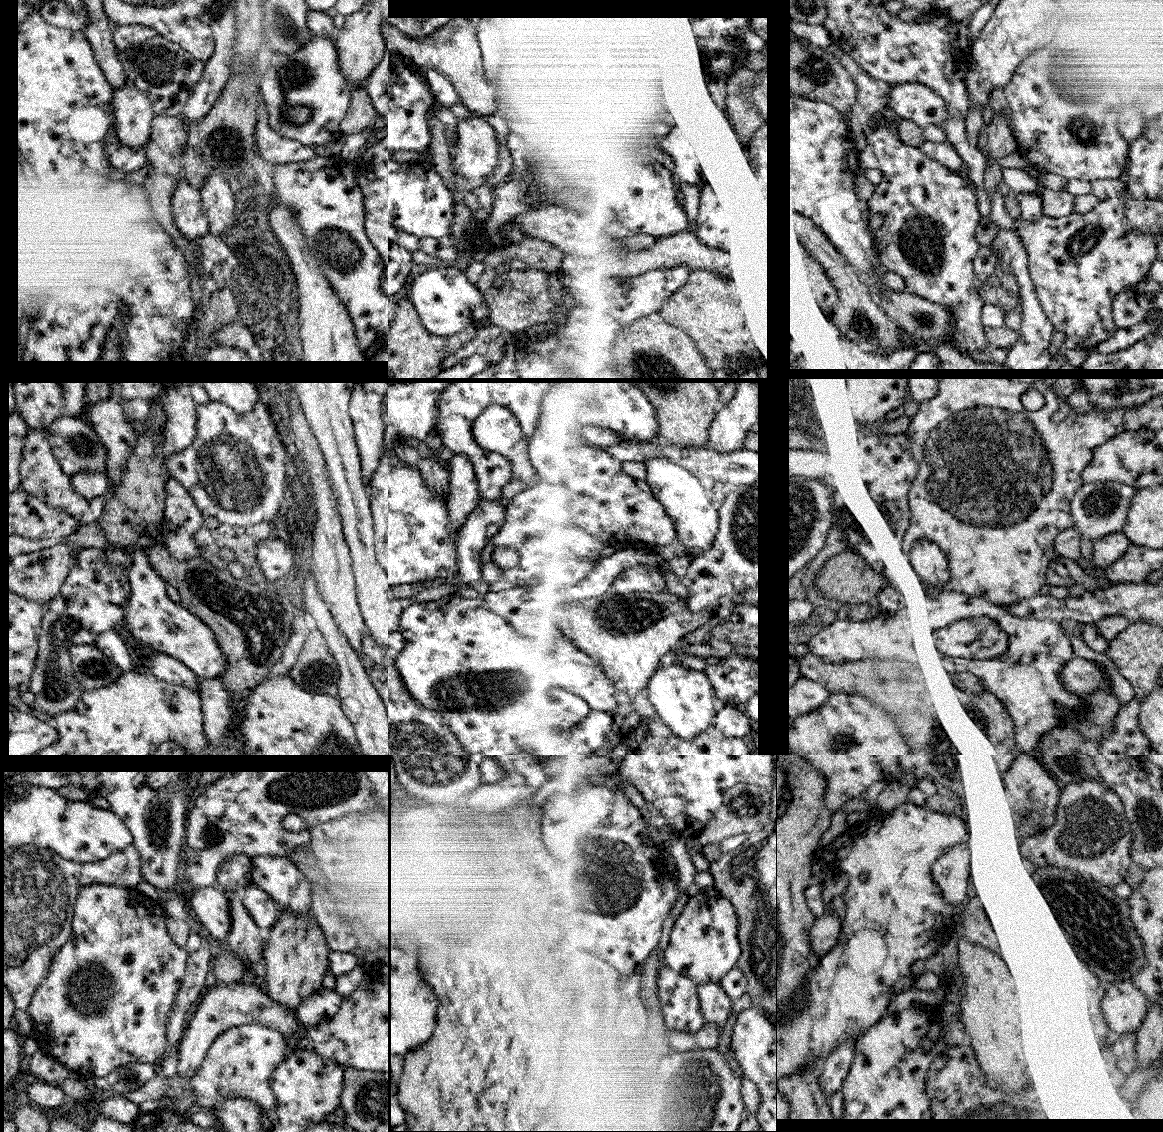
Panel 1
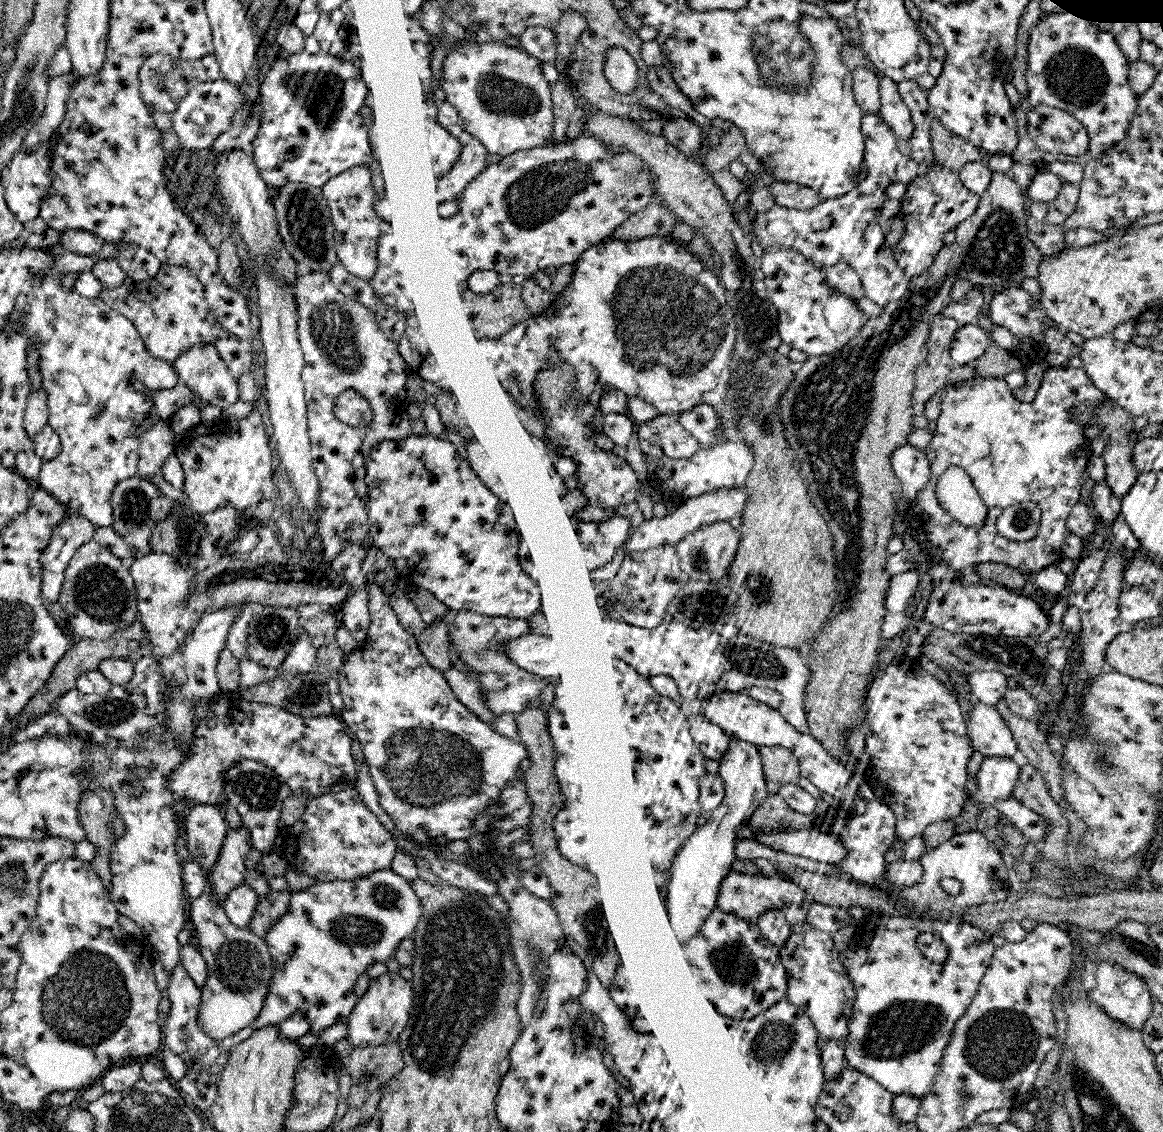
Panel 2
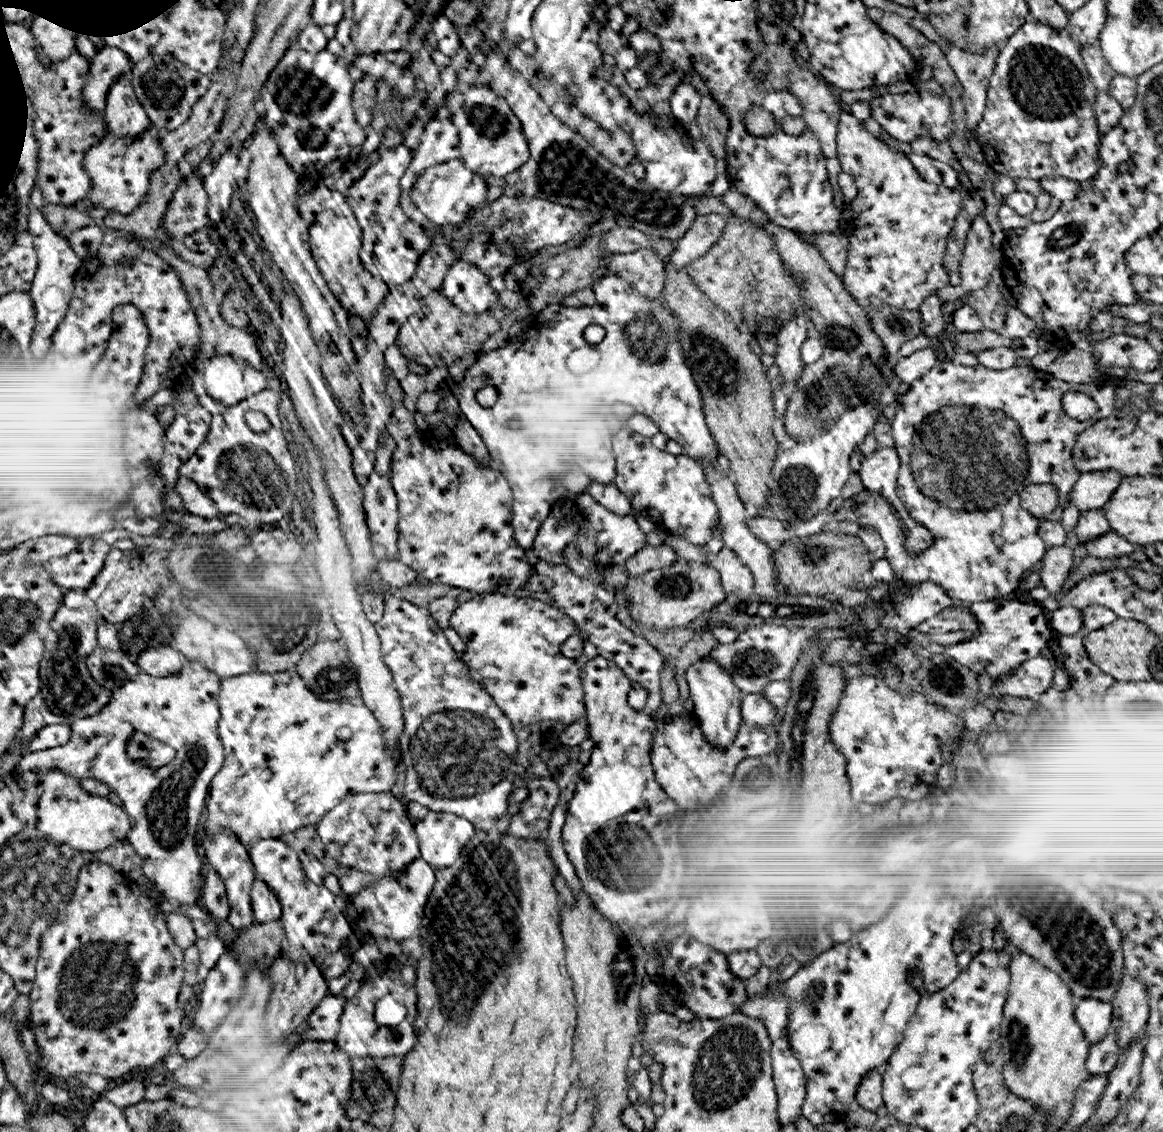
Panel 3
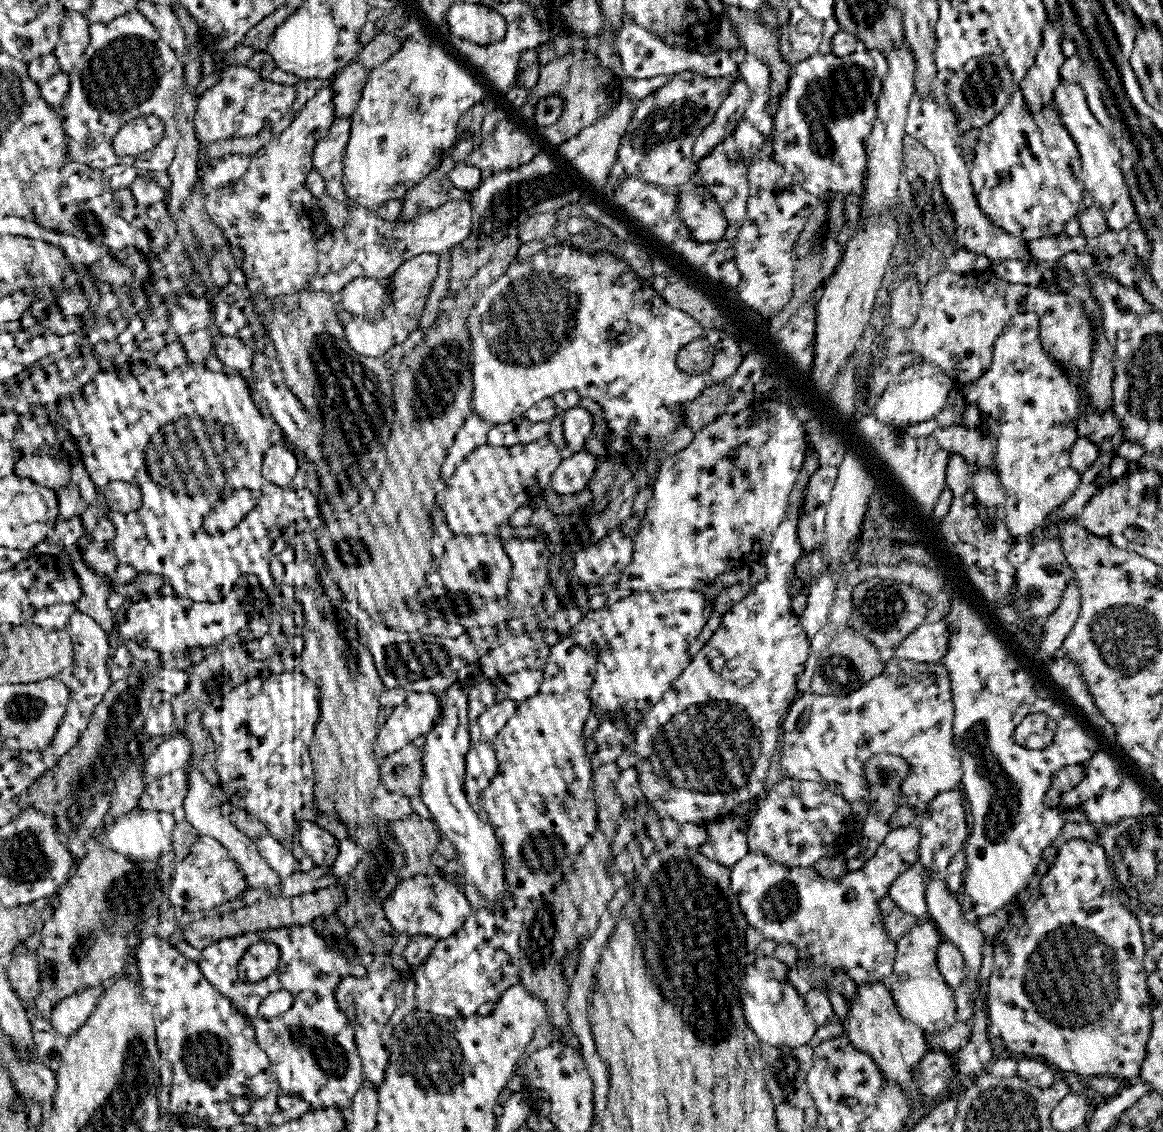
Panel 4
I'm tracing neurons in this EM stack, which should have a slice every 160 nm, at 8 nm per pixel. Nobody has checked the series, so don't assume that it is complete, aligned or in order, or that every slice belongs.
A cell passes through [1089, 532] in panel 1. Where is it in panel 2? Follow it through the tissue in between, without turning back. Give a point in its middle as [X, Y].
[1156, 454]

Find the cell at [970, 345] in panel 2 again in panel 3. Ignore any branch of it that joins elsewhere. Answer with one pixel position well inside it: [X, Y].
[914, 366]

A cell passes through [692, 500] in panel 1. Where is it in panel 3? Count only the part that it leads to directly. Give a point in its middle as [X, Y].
[639, 364]

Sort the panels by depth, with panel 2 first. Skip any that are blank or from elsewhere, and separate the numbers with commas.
2, 4, 3, 1

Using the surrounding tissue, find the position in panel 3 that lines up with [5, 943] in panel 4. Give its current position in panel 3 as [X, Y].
[1158, 944]

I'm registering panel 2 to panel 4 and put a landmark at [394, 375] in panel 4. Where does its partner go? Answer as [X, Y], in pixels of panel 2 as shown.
[792, 376]

